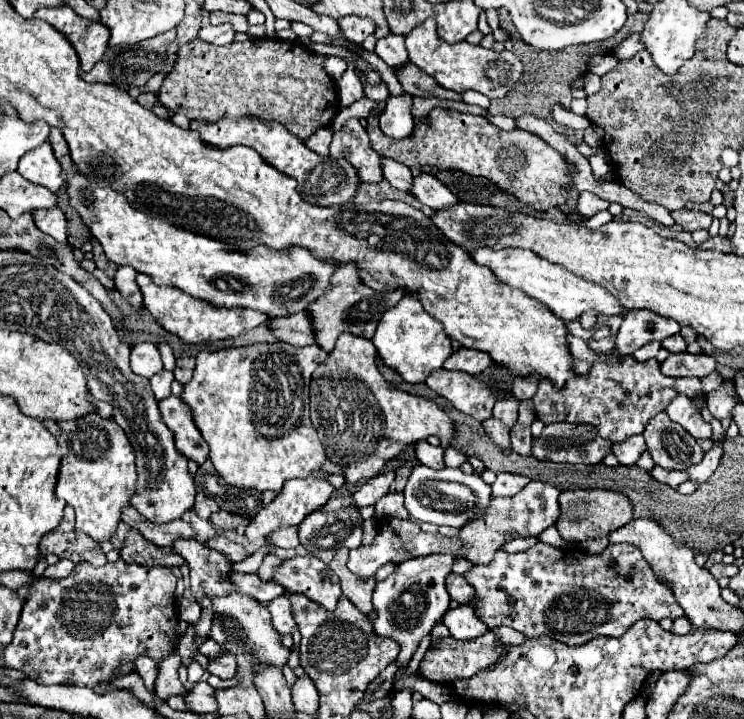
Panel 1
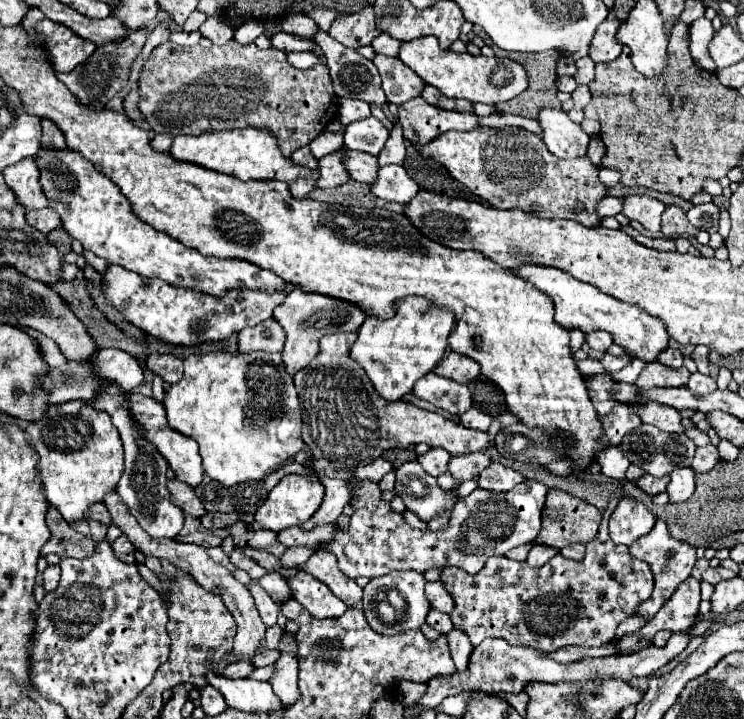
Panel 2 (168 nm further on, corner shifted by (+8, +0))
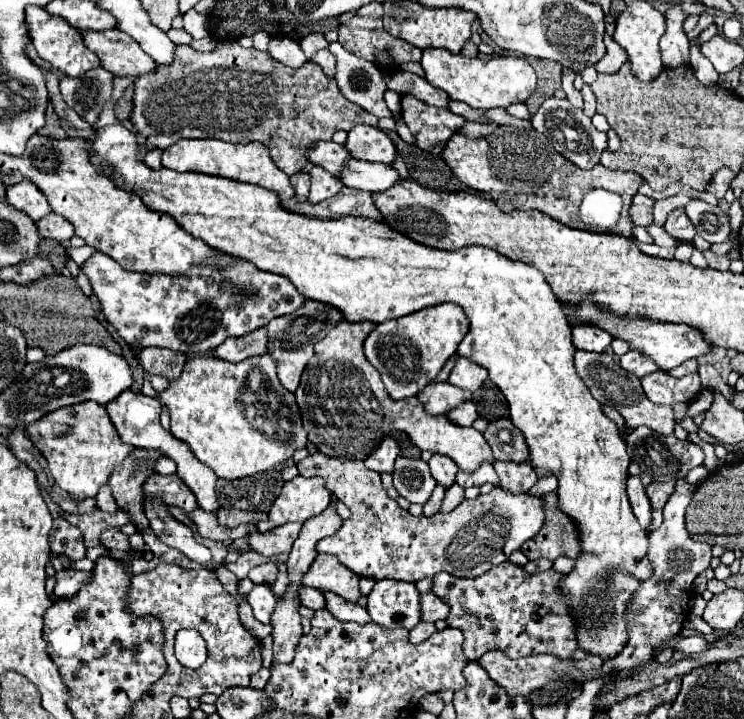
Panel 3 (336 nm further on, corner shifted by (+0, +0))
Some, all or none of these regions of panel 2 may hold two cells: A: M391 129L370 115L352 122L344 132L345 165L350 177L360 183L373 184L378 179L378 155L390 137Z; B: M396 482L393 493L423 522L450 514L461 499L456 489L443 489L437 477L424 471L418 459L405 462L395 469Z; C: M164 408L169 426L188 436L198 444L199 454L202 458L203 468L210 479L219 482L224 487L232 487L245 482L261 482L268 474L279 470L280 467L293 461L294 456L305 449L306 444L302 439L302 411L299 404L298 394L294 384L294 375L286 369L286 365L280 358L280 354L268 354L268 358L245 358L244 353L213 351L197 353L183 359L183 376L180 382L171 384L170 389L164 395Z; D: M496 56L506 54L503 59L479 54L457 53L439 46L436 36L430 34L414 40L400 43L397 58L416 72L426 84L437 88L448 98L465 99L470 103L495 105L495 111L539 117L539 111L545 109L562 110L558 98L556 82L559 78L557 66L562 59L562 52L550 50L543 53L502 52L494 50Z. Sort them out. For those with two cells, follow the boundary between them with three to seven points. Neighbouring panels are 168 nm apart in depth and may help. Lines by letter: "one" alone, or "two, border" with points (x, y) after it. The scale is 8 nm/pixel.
A: two, border (344, 149), (357, 149), (362, 152), (372, 153), (376, 157)
B: one
C: one
D: two, border (505, 57), (512, 58), (524, 68), (527, 85), (515, 96), (498, 102), (495, 105)

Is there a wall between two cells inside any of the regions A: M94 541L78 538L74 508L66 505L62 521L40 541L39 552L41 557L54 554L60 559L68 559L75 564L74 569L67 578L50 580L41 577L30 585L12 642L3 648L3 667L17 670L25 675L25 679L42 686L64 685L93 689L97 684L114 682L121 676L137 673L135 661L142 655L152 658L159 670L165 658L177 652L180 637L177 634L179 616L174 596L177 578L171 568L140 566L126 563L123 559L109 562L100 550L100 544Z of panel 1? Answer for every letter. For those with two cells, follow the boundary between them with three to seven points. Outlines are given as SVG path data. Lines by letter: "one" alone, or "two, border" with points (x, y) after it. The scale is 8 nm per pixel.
A: two, border (108, 562), (96, 566), (83, 560), (75, 564)

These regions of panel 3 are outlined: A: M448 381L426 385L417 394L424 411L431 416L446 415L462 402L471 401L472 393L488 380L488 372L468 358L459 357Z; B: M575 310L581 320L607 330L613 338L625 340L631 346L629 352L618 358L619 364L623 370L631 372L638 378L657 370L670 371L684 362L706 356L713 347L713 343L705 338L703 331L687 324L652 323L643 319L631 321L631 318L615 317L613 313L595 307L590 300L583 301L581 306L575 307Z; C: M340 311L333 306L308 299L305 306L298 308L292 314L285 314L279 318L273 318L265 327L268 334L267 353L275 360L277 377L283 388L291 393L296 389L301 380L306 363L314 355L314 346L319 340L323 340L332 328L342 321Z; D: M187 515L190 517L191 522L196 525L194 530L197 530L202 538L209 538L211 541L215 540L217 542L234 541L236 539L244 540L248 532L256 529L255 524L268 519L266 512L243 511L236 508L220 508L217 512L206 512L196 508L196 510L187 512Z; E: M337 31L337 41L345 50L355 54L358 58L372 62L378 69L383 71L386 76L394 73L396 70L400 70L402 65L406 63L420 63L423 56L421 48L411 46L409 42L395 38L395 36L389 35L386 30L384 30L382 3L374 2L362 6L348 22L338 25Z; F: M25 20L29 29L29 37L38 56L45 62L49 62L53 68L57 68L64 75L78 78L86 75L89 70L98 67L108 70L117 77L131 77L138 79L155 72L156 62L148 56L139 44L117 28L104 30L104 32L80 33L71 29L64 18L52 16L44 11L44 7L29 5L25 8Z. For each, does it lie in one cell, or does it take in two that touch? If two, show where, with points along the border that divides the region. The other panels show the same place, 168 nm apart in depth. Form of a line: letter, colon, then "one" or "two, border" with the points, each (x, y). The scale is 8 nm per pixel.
A: two, border (447, 382), (459, 387), (471, 393)
B: two, border (631, 349), (640, 349), (661, 369)
C: one
D: two, border (216, 512), (217, 521), (224, 526), (254, 525)
E: one
F: two, border (82, 33), (81, 36), (85, 45), (97, 56), (101, 66)

